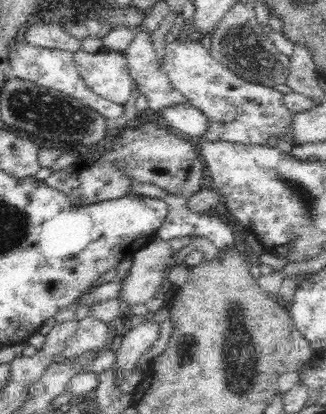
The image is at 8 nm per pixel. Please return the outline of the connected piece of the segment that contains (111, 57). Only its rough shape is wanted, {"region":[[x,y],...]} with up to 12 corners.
{"region":[[74,52],[87,87],[125,105],[132,90],[124,53]]}

